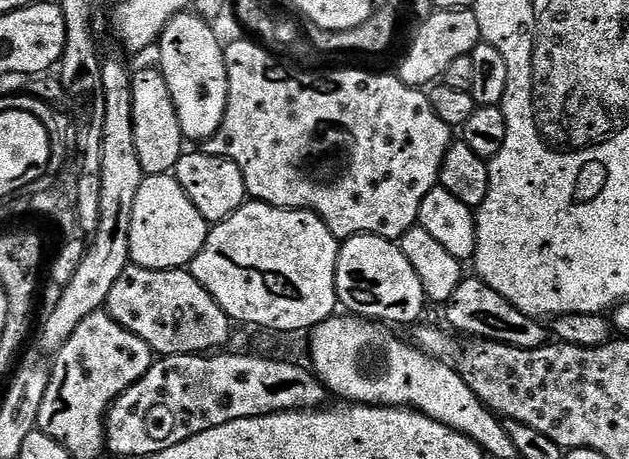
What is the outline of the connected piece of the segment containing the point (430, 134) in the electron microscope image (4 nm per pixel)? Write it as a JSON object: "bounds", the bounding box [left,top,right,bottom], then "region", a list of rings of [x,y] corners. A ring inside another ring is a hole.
{"bounds":[201,39,452,241],"region":[[[241,39],[225,45],[230,87],[228,106],[220,130],[212,138],[201,141],[201,151],[213,156],[229,156],[232,162],[236,162],[236,166],[240,166],[240,174],[244,174],[246,194],[251,201],[277,208],[315,212],[339,241],[348,240],[351,236],[379,236],[385,240],[401,241],[403,234],[418,223],[420,202],[424,202],[433,188],[439,187],[438,175],[444,154],[452,143],[452,129],[436,118],[429,95],[421,88],[410,88],[397,75],[361,72],[358,68],[323,71],[314,86],[310,70],[310,92],[296,92],[296,86],[288,90],[288,84],[292,82],[284,82],[286,66],[274,65],[275,57],[268,54],[257,40]],[[314,94],[316,124],[286,124],[286,100],[290,96],[294,96],[294,100],[314,100]],[[274,100],[278,100],[278,122]],[[270,102],[274,102],[274,106],[268,110]]]}

